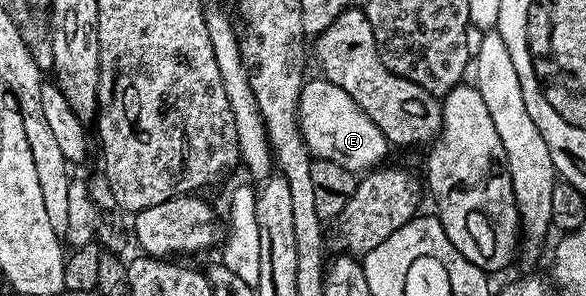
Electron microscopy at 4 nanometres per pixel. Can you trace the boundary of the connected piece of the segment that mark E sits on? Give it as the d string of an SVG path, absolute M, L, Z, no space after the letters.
M326 78L318 79L308 79L299 95L299 125L312 157L337 162L337 166L345 166L345 170L356 174L382 165L389 151L385 134L373 126L361 106L341 86L333 86Z

